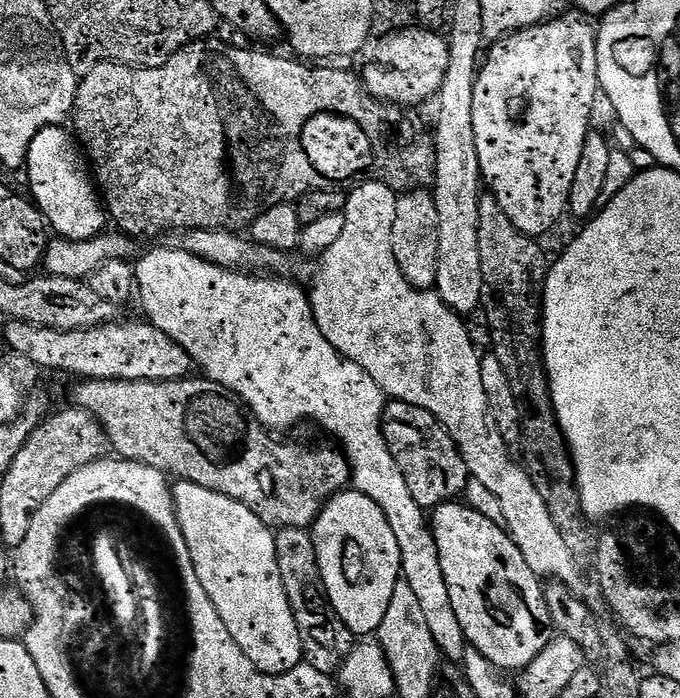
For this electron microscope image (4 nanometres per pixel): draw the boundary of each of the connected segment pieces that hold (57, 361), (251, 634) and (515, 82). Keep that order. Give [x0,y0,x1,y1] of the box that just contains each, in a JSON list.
[[4,320,194,382],[170,483,304,676],[474,15,600,238]]

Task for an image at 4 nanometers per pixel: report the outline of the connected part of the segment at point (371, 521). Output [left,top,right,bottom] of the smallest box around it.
[310,492,402,637]

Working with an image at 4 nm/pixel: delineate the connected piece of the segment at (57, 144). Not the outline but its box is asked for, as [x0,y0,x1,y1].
[26,126,106,240]

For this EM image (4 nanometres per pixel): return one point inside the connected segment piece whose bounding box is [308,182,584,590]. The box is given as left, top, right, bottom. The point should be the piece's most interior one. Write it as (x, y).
(417, 349)

